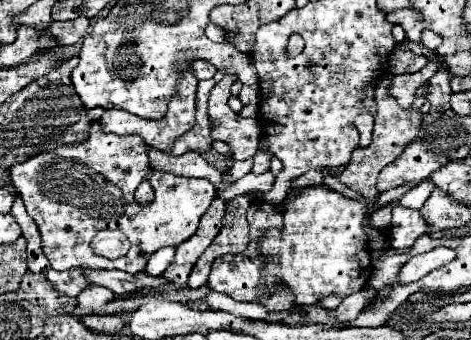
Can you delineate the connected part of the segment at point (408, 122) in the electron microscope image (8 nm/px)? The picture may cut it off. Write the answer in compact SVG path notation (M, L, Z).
M393 75L383 77L383 81L379 81L379 85L375 87L375 107L377 107L377 115L375 115L375 127L373 127L371 145L357 147L353 151L353 155L351 155L351 161L345 167L341 167L341 171L337 173L337 179L343 185L347 185L353 191L365 195L367 199L373 199L373 197L379 195L379 191L375 187L379 171L385 165L393 163L401 155L401 151L405 149L405 145L417 137L419 125L421 125L421 119L423 119L423 115L417 109L413 109L413 107L401 107L399 101L389 93L391 79L393 79Z

